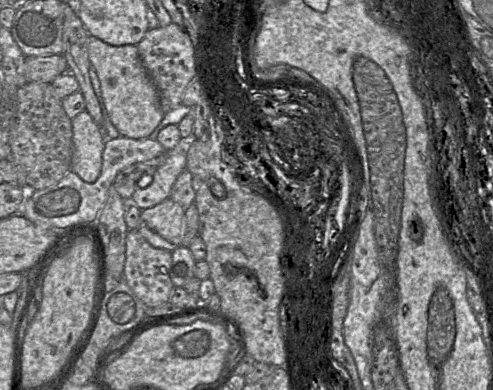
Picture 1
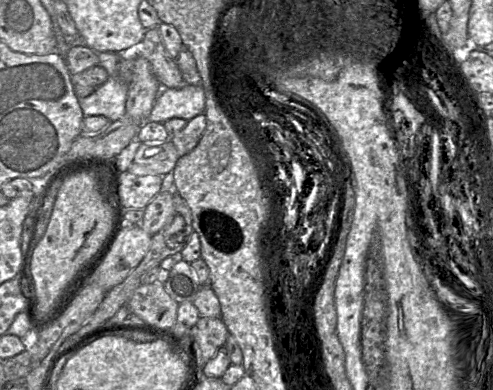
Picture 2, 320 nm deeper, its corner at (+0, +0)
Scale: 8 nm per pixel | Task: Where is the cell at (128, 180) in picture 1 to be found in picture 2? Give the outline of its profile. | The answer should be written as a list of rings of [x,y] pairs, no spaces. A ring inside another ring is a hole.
[[[170,139],[167,141],[147,141],[140,144],[133,163],[150,169],[159,176],[164,176],[173,171],[179,158]]]

